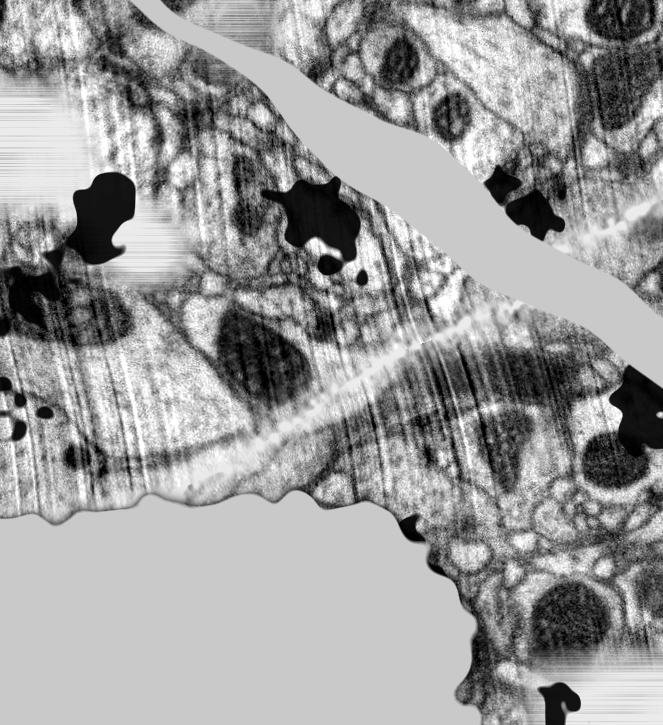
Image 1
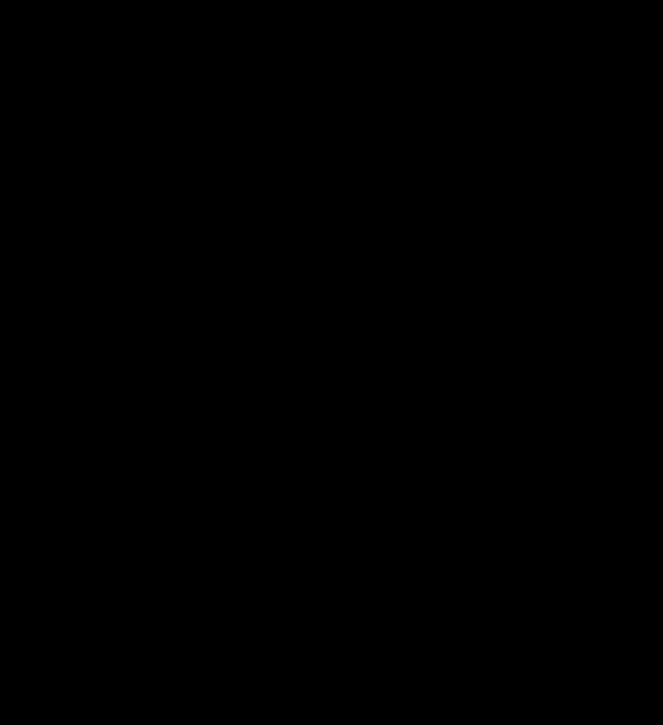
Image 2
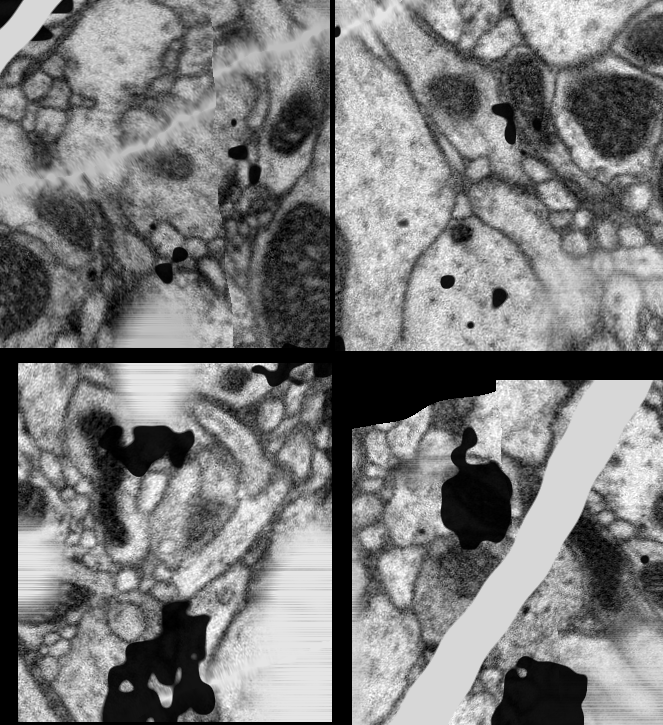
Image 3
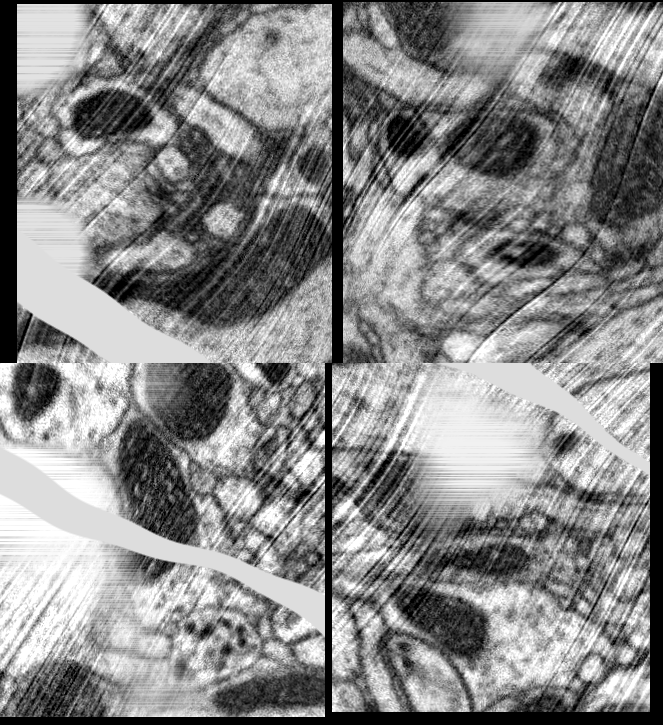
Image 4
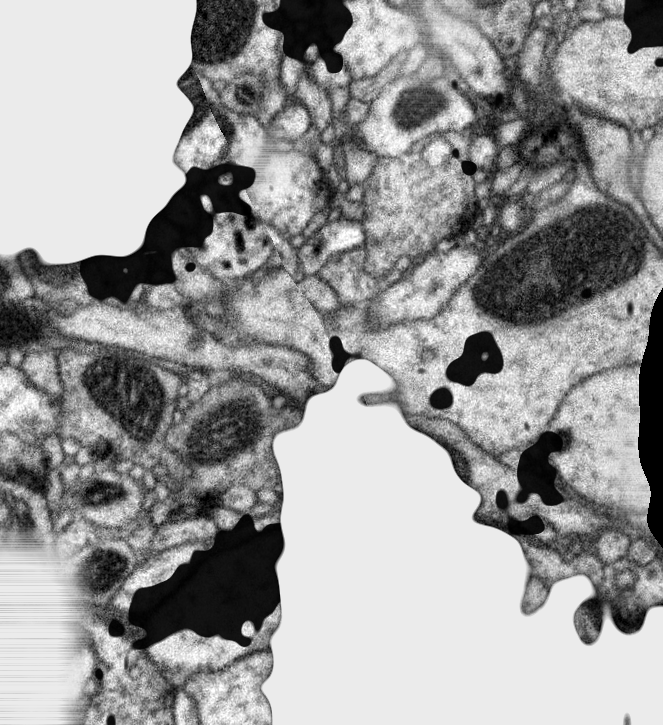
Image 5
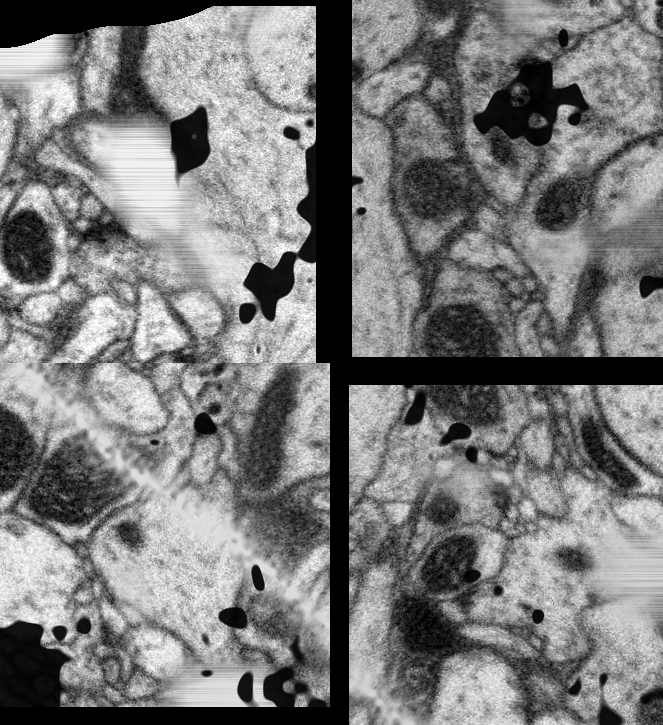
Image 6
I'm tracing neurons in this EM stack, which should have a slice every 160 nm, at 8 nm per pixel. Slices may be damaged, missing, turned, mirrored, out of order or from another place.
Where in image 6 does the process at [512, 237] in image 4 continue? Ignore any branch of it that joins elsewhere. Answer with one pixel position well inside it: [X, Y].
[538, 442]

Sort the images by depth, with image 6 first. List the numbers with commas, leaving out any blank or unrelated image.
6, 4, 5, 3, 1

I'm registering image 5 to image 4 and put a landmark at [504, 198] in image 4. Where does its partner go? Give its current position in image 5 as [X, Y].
[131, 439]

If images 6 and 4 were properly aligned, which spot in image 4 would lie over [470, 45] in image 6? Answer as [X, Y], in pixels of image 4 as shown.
[567, 537]

